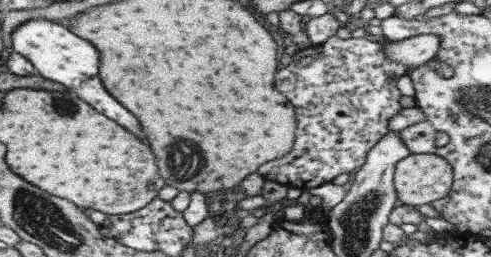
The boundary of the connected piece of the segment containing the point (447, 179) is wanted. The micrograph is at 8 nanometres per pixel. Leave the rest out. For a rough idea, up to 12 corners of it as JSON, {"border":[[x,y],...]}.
{"border":[[433,154],[396,163],[399,204],[424,205],[447,195],[450,165]]}

